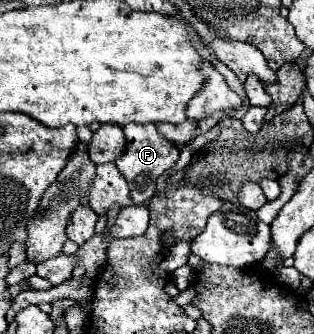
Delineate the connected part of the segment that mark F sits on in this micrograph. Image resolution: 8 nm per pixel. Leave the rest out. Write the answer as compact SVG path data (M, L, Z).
M129 123L129 125L123 127L123 133L125 133L127 143L125 143L123 155L115 161L115 165L117 165L117 169L121 171L121 175L125 177L127 185L129 185L131 201L135 205L143 205L155 195L157 177L177 163L179 149L177 149L175 143L171 143L165 137L159 135L153 123Z

